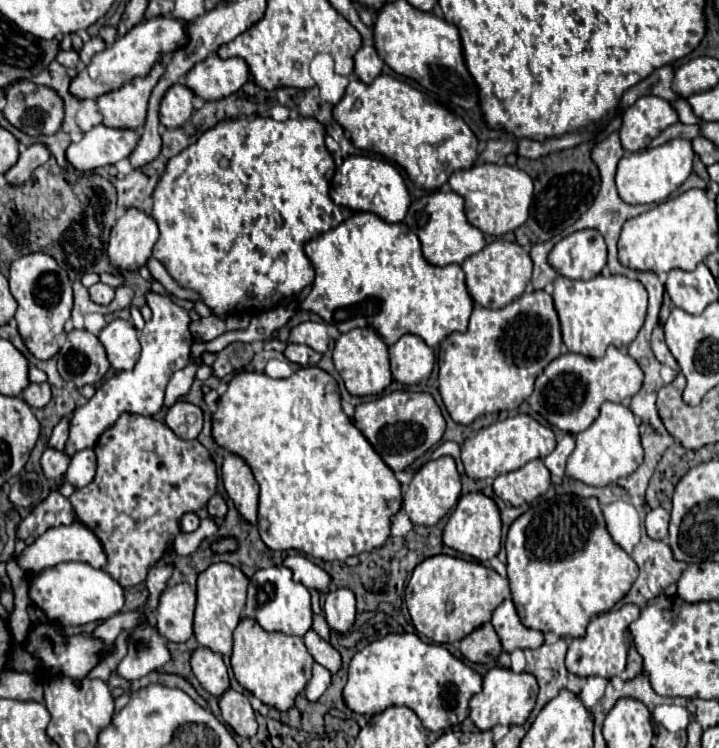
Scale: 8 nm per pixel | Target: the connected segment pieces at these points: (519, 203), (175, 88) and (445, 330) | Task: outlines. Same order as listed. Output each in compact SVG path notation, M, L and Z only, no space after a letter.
M479 164L469 170L457 170L449 178L453 192L465 198L465 216L471 226L483 234L503 236L513 232L529 218L529 206L533 200L533 180L519 168L507 164Z
M173 84L165 92L163 102L161 102L161 110L159 110L161 124L165 128L179 128L185 122L189 122L189 118L193 114L191 100L193 100L193 92L187 86Z
M357 212L357 214L353 214L351 218L343 220L337 228L325 232L325 234L319 234L317 238L309 240L309 242L305 244L305 254L307 254L307 258L311 260L313 268L315 268L315 282L313 282L313 288L311 288L309 296L303 300L301 308L303 308L303 310L309 310L309 312L315 312L315 314L321 316L327 324L337 326L337 330L339 330L341 334L345 334L345 332L349 332L349 330L353 330L353 328L373 328L373 330L383 338L383 342L385 342L387 346L395 344L403 334L417 334L417 336L421 336L429 346L437 346L437 344L443 342L451 332L465 332L465 330L467 330L467 322L469 322L469 316L471 316L471 310L473 310L473 300L471 300L471 296L469 296L469 292L467 292L465 274L463 274L461 266L459 266L459 264L449 264L449 266L439 268L439 266L429 264L429 262L423 258L423 254L421 254L419 238L417 238L403 222L389 224L389 222L381 220L377 214Z

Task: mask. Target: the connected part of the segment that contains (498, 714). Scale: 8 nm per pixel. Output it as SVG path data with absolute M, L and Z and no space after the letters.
M491 668L483 678L483 690L469 700L469 718L475 722L479 730L491 730L495 724L523 724L535 706L535 698L537 680L531 674L515 674L507 668Z

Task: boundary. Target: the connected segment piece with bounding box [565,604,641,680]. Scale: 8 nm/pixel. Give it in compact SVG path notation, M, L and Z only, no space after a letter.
M623 604L619 610L611 610L611 612L595 616L587 626L587 634L583 638L571 640L569 650L567 650L567 660L565 660L567 670L575 676L601 676L607 680L611 680L613 676L621 676L627 664L629 624L637 620L639 614L641 614L639 606Z

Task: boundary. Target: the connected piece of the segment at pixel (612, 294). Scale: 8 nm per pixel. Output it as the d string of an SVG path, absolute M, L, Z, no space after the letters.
M559 276L557 282L553 284L553 302L559 314L563 344L567 346L567 350L589 358L601 358L607 346L623 348L629 346L629 342L633 342L645 320L647 290L645 286L641 286L641 282L633 282L625 276L597 276L591 280L569 280L565 276Z

